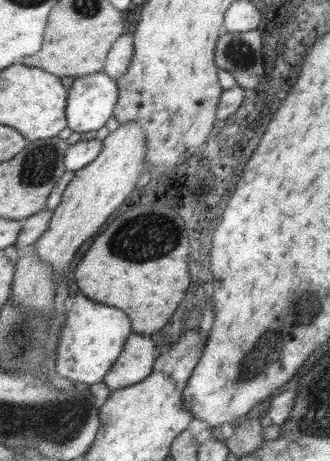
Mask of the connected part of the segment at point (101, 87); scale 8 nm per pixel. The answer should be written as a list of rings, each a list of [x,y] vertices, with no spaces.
[[[102,70],[73,78],[64,112],[67,128],[79,134],[99,130],[113,115],[117,95],[116,81]]]

